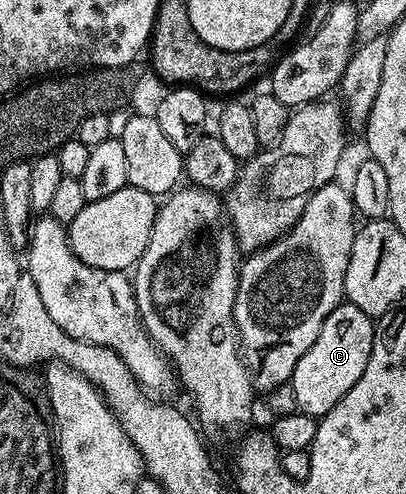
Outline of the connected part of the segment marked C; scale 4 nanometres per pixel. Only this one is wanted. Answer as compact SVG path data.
M343 302L320 326L320 334L316 334L316 342L308 346L308 354L296 362L296 370L290 376L292 390L296 390L296 402L299 412L307 412L309 416L321 418L360 382L360 374L368 366L368 358L372 354L375 321L364 310L355 304Z

